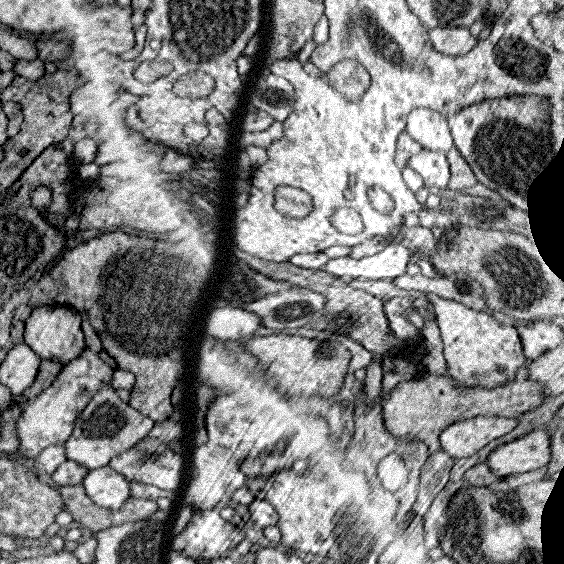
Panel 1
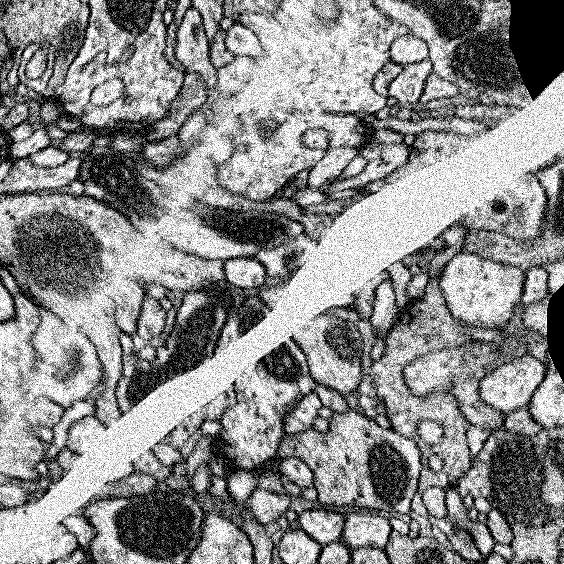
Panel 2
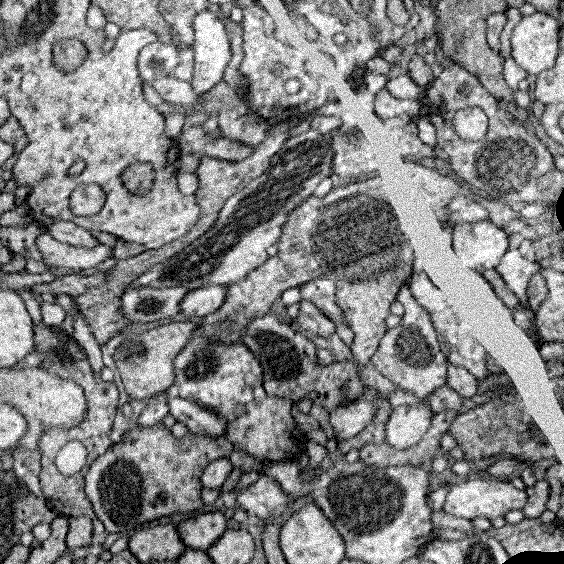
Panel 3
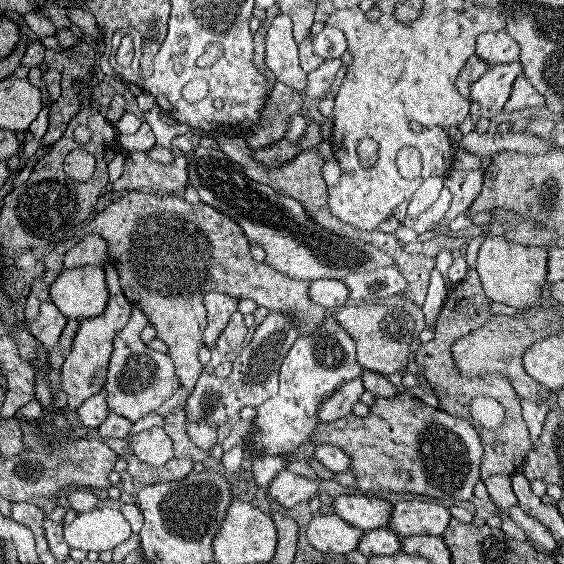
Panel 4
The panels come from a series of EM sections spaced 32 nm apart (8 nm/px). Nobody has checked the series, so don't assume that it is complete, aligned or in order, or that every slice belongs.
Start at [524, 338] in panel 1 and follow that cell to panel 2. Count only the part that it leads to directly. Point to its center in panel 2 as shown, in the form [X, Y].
[537, 284]

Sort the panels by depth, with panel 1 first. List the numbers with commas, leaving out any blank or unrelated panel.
1, 3, 4, 2

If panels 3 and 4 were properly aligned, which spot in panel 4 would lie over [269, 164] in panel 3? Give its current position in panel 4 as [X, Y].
[246, 172]

